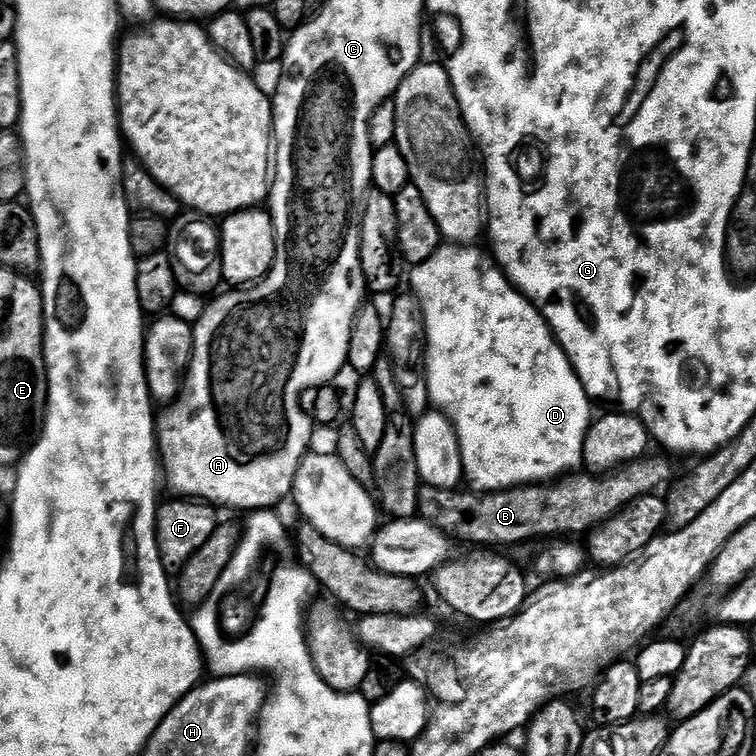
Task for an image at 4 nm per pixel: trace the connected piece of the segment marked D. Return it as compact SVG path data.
M455 242L441 246L429 260L415 265L411 272L410 292L420 303L420 309L424 315L428 396L437 404L435 407L449 420L457 434L461 448L461 462L464 467L463 479L467 483L472 483L469 485L478 492L503 492L505 488L522 488L525 484L543 485L545 482L552 482L557 478L575 473L583 465L583 444L594 421L594 414L592 414L594 404L588 391L582 386L578 374L572 369L571 360L560 348L560 343L556 341L552 329L548 327L535 304L531 304L524 295L513 288L511 280L497 267L491 255L483 256L476 246L461 246Z

